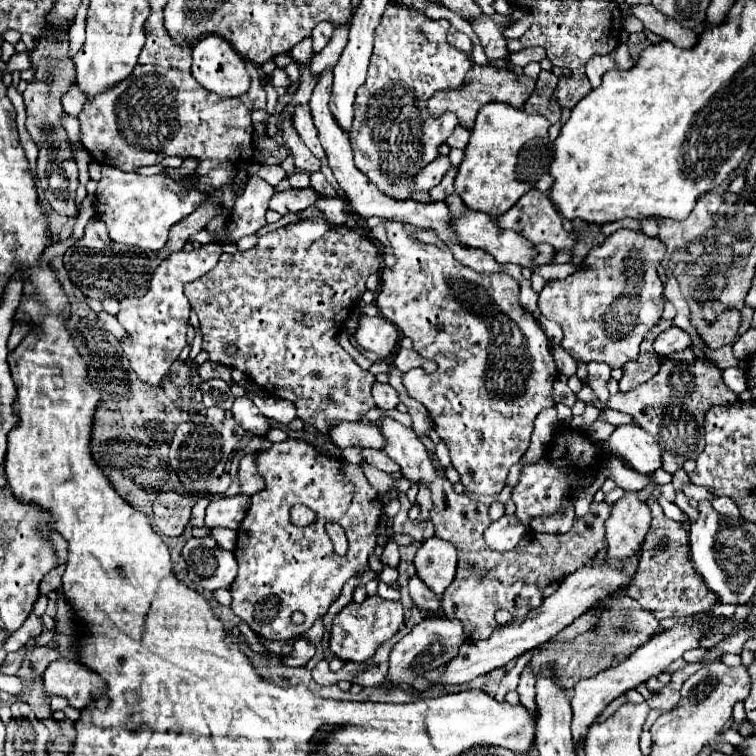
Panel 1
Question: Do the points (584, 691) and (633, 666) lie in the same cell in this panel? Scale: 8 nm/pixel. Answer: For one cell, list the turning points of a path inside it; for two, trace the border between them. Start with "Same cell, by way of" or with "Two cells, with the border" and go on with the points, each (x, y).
Same cell, by way of (608, 675)

